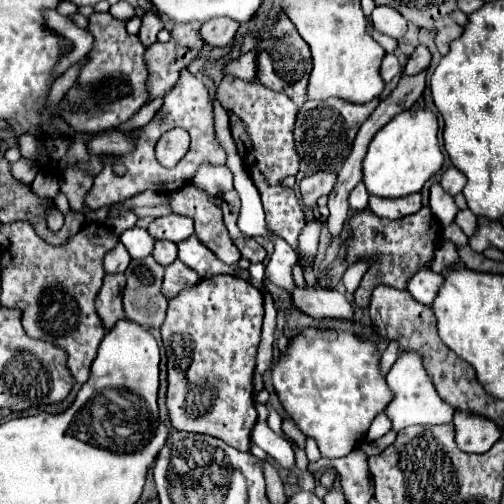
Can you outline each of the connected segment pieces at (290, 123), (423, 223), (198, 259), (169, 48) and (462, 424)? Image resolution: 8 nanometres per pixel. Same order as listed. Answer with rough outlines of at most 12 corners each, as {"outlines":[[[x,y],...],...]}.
{"outlines":[[[222,78],[216,96],[244,120],[244,166],[268,228],[296,248],[304,210],[280,180],[300,164],[298,106],[262,84]],[[366,206],[340,238],[346,262],[370,262],[354,292],[368,308],[378,284],[404,290],[430,270],[440,224],[422,206],[398,220]],[[196,236],[178,244],[178,258],[202,278],[232,274],[250,280],[248,270],[216,258]],[[176,24],[146,50],[148,102],[202,54],[200,24]],[[454,412],[456,444],[482,454],[502,434],[492,420]]]}

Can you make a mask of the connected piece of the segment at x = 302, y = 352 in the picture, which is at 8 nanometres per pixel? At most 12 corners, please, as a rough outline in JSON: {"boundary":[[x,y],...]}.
{"boundary":[[302,330],[272,366],[290,418],[340,458],[392,398],[372,342]]}

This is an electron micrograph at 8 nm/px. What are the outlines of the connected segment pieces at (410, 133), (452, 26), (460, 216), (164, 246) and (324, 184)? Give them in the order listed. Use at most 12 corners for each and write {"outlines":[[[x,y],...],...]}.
{"outlines":[[[404,110],[368,146],[372,196],[420,192],[442,166],[438,120]],[[448,22],[436,32],[436,46],[442,54],[450,42],[460,38],[464,28]],[[458,210],[454,224],[466,236],[476,230],[476,216],[472,210]],[[156,240],[152,256],[168,266],[176,260],[176,244]],[[318,172],[300,182],[302,204],[314,208],[330,194],[336,174]]]}

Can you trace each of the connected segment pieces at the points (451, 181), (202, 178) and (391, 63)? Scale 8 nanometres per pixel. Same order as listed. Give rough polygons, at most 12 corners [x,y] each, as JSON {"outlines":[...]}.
{"outlines":[[[454,166],[442,172],[440,184],[450,196],[462,192],[466,176]],[[202,164],[192,182],[210,196],[232,188],[234,174],[228,168]],[[386,54],[380,74],[386,82],[402,76],[402,66],[394,54]]]}

